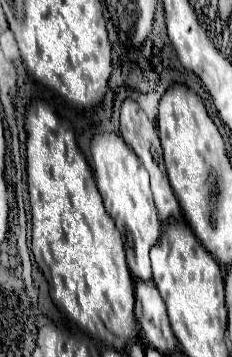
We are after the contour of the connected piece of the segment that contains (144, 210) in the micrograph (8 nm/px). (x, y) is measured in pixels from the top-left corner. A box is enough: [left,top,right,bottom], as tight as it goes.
[91,132,161,280]

